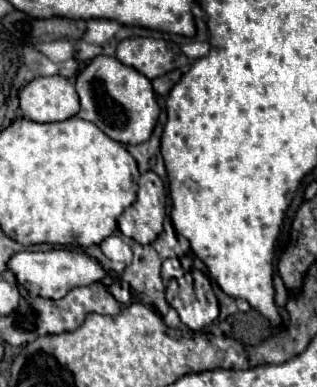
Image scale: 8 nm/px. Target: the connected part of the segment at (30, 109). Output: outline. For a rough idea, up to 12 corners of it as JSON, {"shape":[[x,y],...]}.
{"shape":[[45,76],[19,94],[23,118],[63,122],[79,112],[71,80]]}

